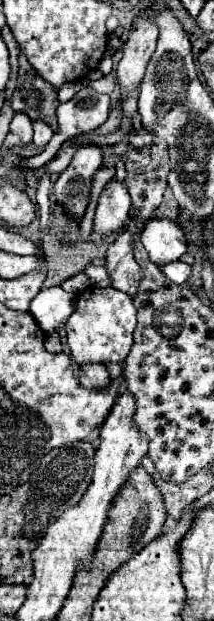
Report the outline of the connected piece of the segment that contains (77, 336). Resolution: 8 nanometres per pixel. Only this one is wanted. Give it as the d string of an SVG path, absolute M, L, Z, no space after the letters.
M91 286L79 292L79 296L75 298L75 310L65 324L67 344L69 344L73 360L77 364L85 364L85 362L105 364L107 360L123 362L133 344L135 314L137 310L133 306L133 300L111 286L107 288Z

